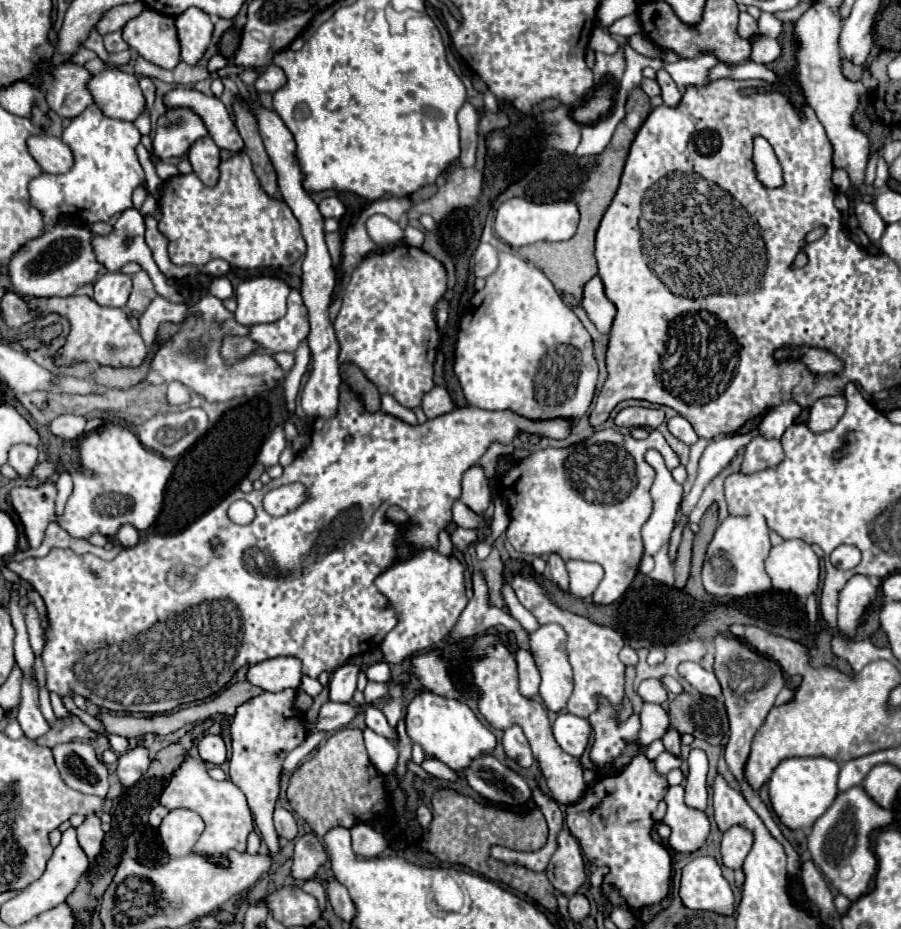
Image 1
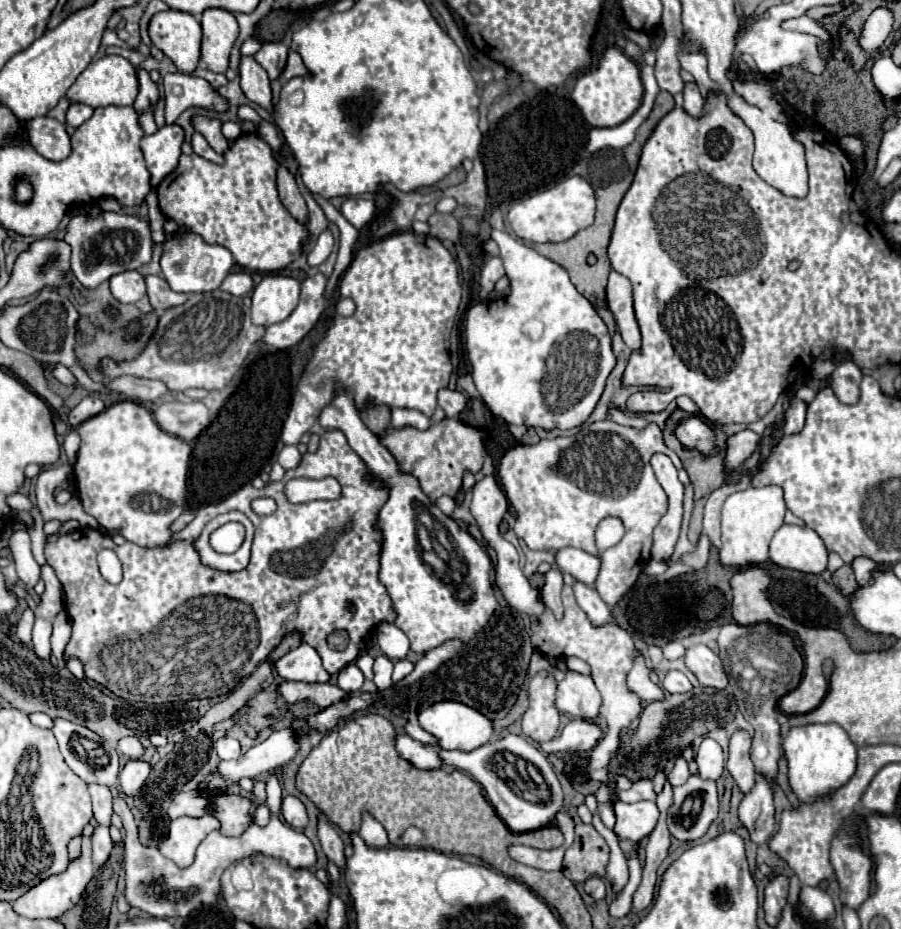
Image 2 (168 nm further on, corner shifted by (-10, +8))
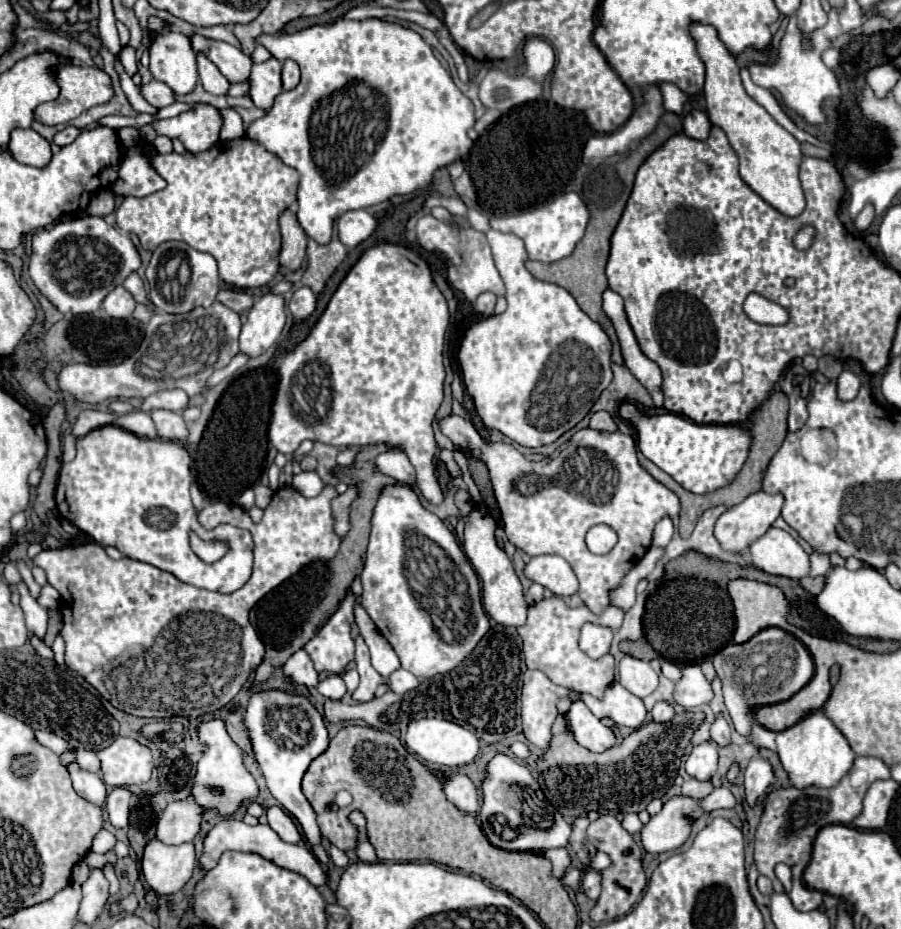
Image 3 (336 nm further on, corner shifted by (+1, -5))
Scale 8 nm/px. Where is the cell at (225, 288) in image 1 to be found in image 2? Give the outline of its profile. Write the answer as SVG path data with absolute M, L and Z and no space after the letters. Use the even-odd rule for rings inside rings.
M237 272L237 274L229 274L223 284L221 284L223 292L229 292L233 296L247 296L253 290L253 278L247 272Z

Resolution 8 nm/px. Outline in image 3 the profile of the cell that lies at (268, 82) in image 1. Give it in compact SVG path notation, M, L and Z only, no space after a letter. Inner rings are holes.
M288 59L288 61L282 65L282 89L284 89L284 91L294 89L294 87L298 85L298 81L300 81L300 69L298 69L298 65L296 65L294 61Z

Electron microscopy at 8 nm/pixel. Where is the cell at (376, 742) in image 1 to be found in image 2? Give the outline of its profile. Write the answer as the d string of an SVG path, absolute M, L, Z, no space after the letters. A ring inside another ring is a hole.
M397 736L397 750L405 760L415 764L417 768L443 768L445 762L441 760L441 748L437 744L423 744L413 740L411 736Z

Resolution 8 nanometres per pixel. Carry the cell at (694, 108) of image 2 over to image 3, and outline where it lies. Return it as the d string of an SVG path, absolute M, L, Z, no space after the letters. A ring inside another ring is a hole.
M690 109L684 115L684 133L692 139L706 139L710 131L710 121L708 115L704 115L698 109Z

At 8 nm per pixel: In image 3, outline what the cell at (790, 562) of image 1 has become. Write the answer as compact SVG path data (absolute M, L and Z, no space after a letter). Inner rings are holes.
M770 527L766 535L752 543L750 557L754 567L772 575L800 581L810 573L808 553L790 533L776 527Z

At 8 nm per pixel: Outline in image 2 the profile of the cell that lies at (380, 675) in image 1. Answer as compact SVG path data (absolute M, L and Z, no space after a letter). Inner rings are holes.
M399 660L399 662L395 662L393 682L399 682L399 680L403 680L405 676L409 676L409 674L413 672L413 668L415 668L415 664L409 662L409 660Z

